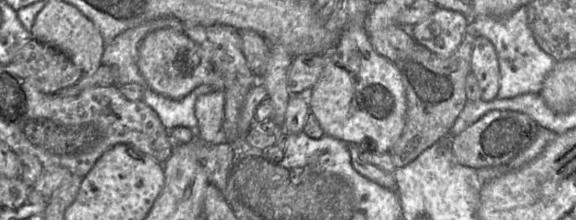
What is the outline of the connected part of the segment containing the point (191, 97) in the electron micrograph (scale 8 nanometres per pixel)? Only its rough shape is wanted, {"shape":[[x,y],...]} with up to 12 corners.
{"shape":[[203,84],[181,99],[146,88],[142,101],[168,131],[196,130],[195,102],[213,90]]}

